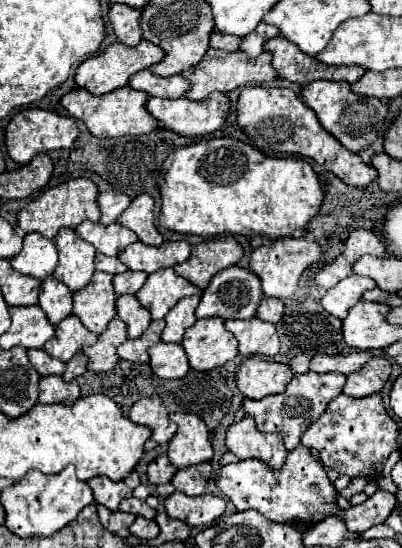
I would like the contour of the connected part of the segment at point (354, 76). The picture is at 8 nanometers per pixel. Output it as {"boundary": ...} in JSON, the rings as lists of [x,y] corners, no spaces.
{"boundary":[[[283,36],[271,38],[263,44],[265,50],[273,54],[273,68],[277,70],[279,78],[297,82],[301,86],[313,80],[339,80],[339,82],[357,82],[365,68],[361,66],[327,66],[317,62],[313,56],[303,54],[293,42],[285,40]]]}

